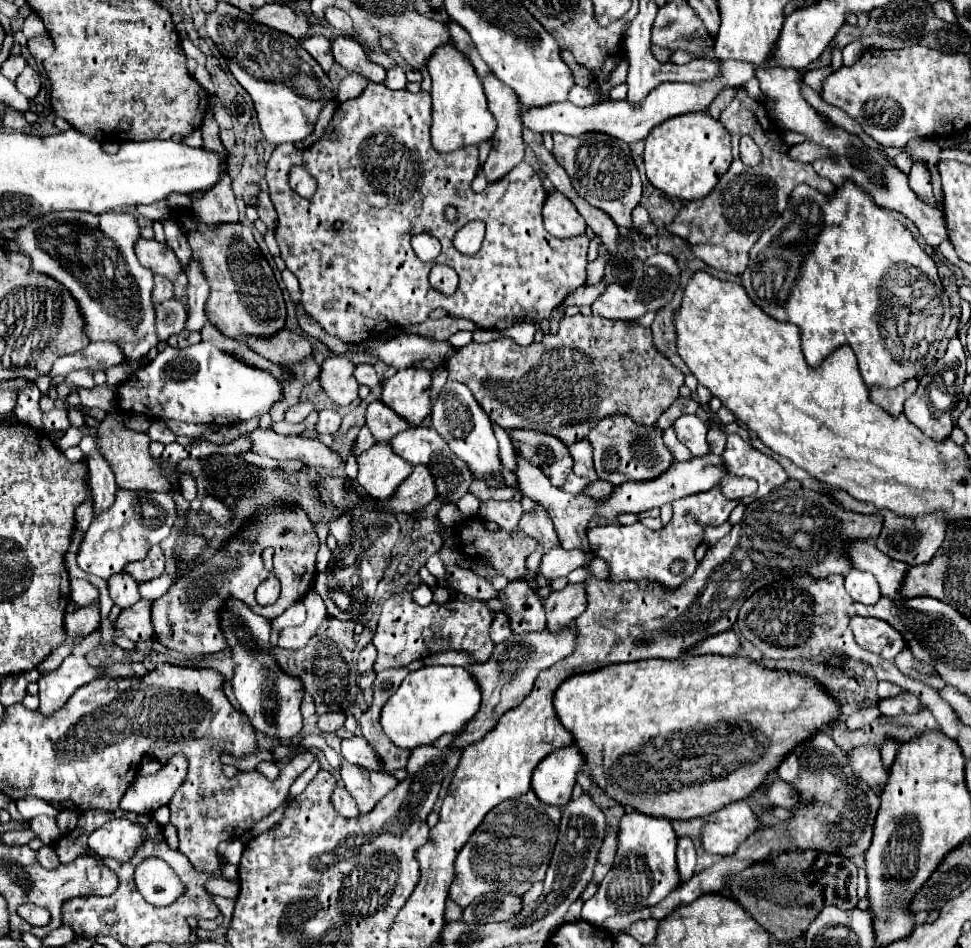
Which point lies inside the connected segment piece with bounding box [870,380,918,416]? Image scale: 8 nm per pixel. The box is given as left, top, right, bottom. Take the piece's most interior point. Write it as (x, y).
(891, 400)

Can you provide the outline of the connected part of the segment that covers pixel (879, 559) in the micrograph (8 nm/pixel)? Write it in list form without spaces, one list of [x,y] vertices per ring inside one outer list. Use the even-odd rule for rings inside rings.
[[[860,540],[858,544],[850,544],[850,548],[846,548],[844,552],[854,570],[874,574],[882,590],[882,596],[888,596],[892,600],[902,600],[898,590],[902,584],[902,576],[908,570],[908,564],[892,560],[890,556],[882,554],[872,540]]]

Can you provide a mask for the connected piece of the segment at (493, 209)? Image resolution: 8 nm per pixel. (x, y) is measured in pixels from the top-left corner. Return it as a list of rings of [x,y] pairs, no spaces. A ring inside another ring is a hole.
[[[368,84],[364,88],[364,92],[352,100],[346,100],[346,102],[340,102],[328,128],[326,128],[326,134],[322,136],[320,142],[316,142],[312,148],[306,148],[306,150],[298,150],[294,144],[280,144],[276,146],[276,150],[272,152],[270,160],[268,160],[268,166],[266,166],[266,180],[268,180],[268,192],[270,192],[270,200],[274,202],[274,208],[278,212],[278,224],[276,224],[276,240],[278,240],[278,248],[280,248],[280,256],[282,260],[286,262],[288,270],[298,278],[300,282],[300,290],[302,290],[302,304],[304,304],[304,310],[332,336],[338,336],[340,340],[344,342],[350,342],[350,344],[360,344],[360,342],[368,342],[376,336],[380,336],[382,332],[394,328],[394,326],[408,326],[408,324],[420,324],[428,318],[428,314],[436,308],[444,308],[448,312],[448,316],[452,318],[468,318],[472,320],[478,328],[484,328],[484,330],[506,330],[510,326],[514,326],[516,322],[542,322],[550,316],[550,312],[554,308],[558,308],[566,296],[570,292],[574,292],[576,288],[580,288],[584,282],[586,282],[586,252],[588,252],[588,236],[576,236],[576,238],[554,238],[546,232],[544,224],[542,224],[542,204],[546,202],[546,196],[548,192],[544,190],[542,186],[542,180],[540,176],[532,170],[532,166],[528,166],[526,162],[518,164],[506,178],[502,178],[500,182],[496,184],[490,184],[486,186],[484,192],[476,194],[472,192],[470,184],[476,176],[476,168],[478,168],[478,148],[472,146],[472,148],[460,148],[456,152],[450,152],[450,154],[440,154],[434,150],[434,146],[430,144],[430,112],[432,112],[432,100],[430,100],[430,94],[426,92],[418,92],[418,94],[412,94],[408,90],[390,90],[386,88],[384,84]],[[298,164],[302,168],[306,168],[318,182],[318,190],[312,198],[302,198],[298,196],[290,184],[288,184],[288,174],[290,174],[290,168]],[[452,206],[452,208],[460,208],[460,214],[456,216],[454,222],[446,222],[446,208]],[[472,220],[484,220],[486,222],[486,238],[482,242],[482,248],[472,254],[472,256],[466,256],[466,254],[460,254],[454,244],[452,244],[452,238],[456,234],[456,230],[460,230],[466,222],[472,222]],[[336,222],[342,222],[340,228],[336,228],[334,224]],[[414,234],[432,234],[440,240],[442,244],[442,252],[440,256],[434,260],[434,262],[422,262],[412,246],[410,246],[410,240]],[[434,264],[446,264],[446,266],[452,266],[458,276],[460,276],[460,286],[458,290],[452,294],[452,296],[444,296],[440,292],[436,292],[434,288],[430,288],[428,284],[428,274],[430,274],[430,268]]]

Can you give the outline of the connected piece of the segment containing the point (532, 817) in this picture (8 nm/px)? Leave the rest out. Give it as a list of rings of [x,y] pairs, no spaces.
[[[530,790],[524,796],[510,798],[492,808],[474,836],[466,842],[456,858],[456,880],[450,898],[466,908],[476,896],[502,892],[522,896],[534,882],[544,880],[554,844],[558,840],[560,808],[544,806]]]

